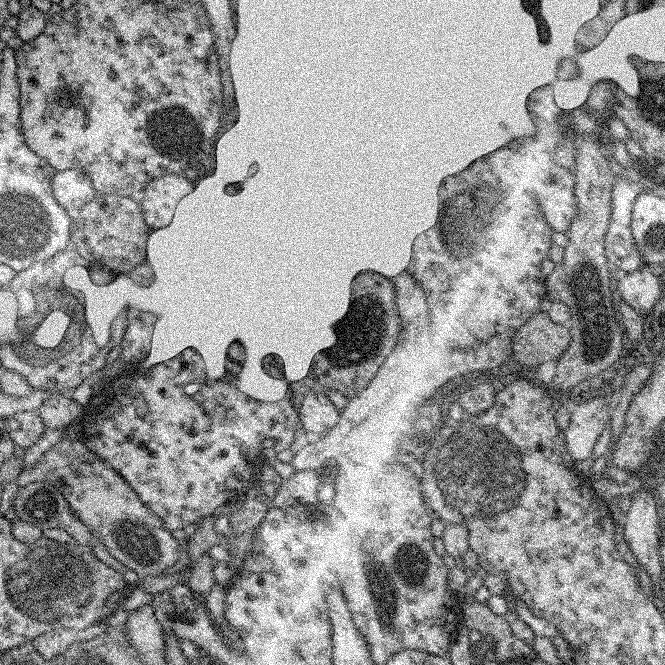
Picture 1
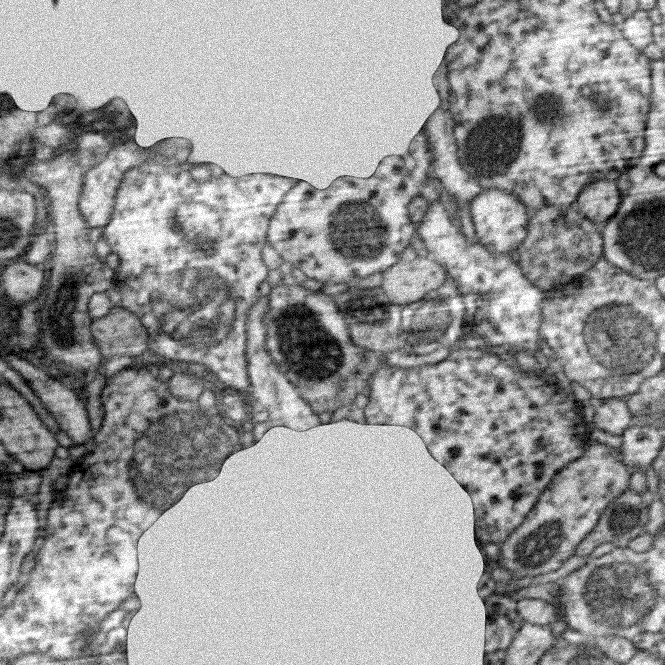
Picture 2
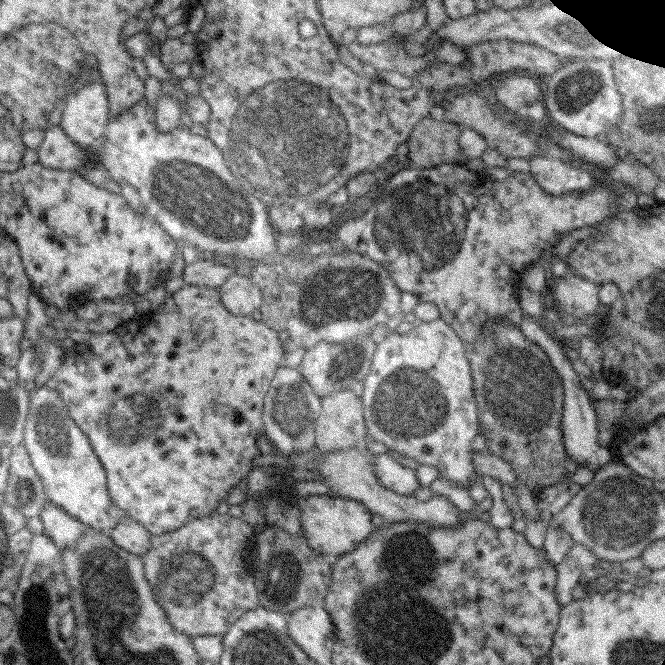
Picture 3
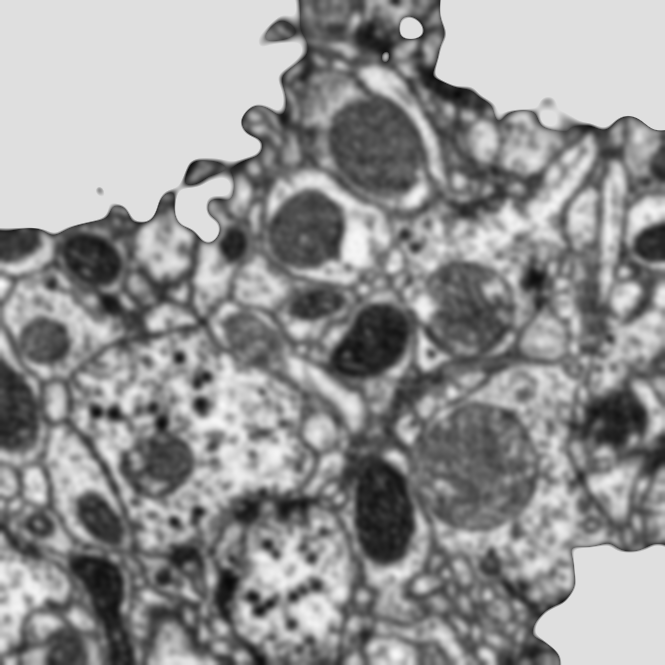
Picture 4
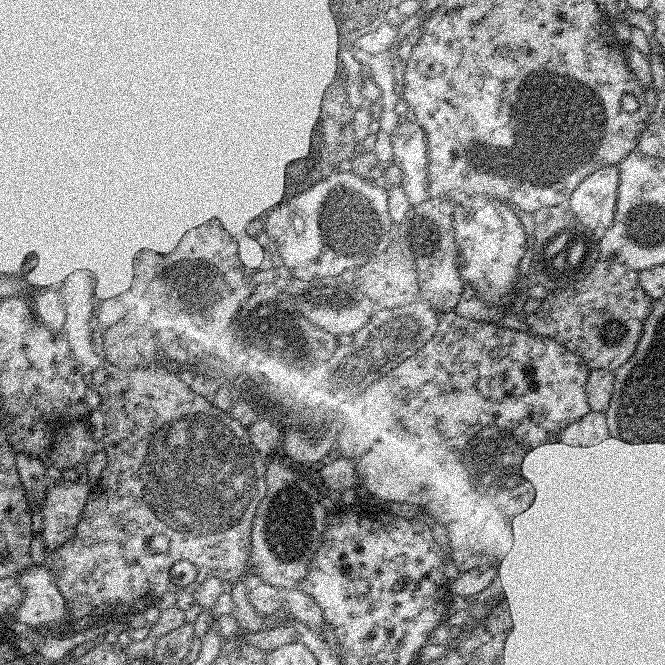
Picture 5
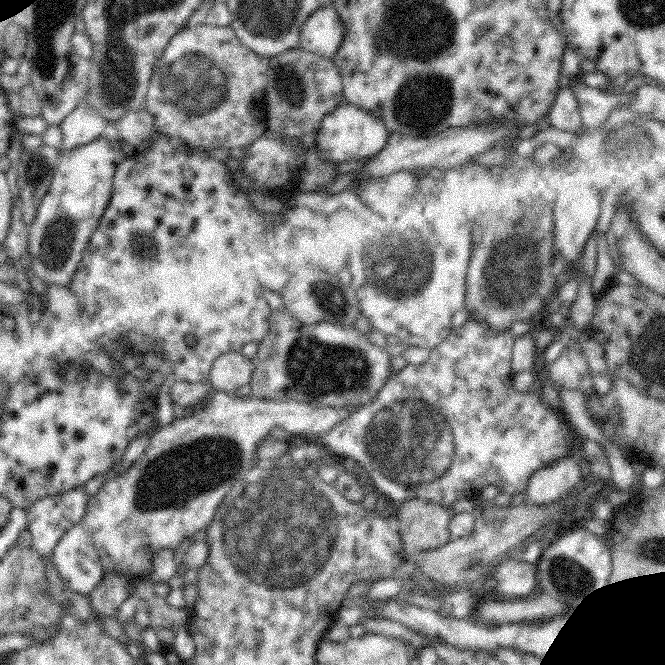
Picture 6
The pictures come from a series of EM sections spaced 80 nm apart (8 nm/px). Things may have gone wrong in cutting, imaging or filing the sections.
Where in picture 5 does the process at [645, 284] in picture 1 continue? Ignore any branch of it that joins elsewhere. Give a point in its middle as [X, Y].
[49, 305]

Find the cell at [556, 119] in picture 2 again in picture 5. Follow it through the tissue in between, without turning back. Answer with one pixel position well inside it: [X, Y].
[521, 89]

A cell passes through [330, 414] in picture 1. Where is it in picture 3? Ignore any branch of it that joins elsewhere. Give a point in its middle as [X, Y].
[239, 295]

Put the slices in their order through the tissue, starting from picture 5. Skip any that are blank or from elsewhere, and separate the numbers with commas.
5, 4, 3, 6, 2, 1

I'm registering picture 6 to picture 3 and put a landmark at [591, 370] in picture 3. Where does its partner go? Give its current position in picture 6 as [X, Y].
[580, 297]

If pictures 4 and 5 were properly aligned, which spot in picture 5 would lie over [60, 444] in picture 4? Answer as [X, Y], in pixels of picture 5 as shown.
[595, 437]

